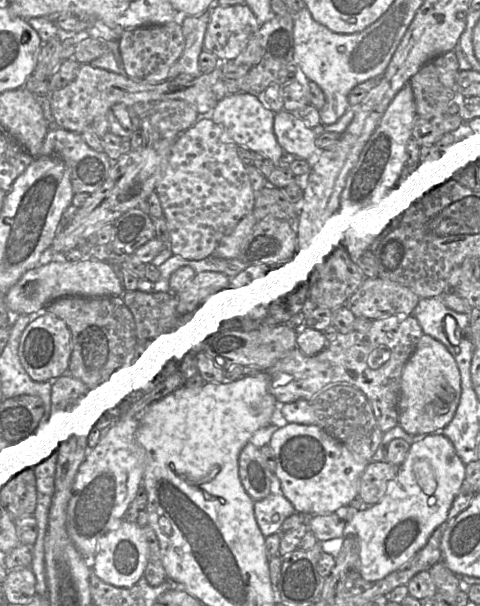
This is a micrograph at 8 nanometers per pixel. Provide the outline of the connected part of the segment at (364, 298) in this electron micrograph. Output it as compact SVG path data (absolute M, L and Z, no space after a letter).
M366 277L345 306L355 317L376 320L396 314L412 314L419 299L408 287L399 283Z

